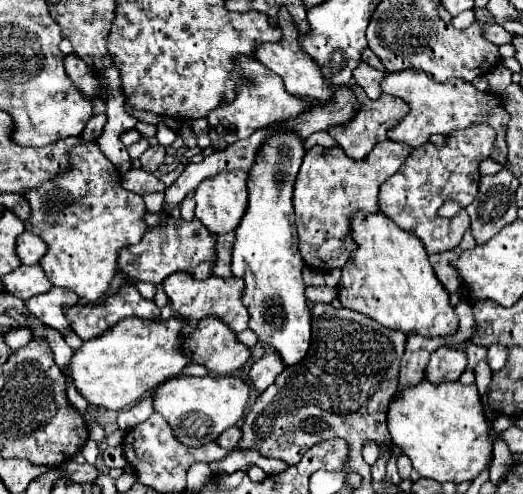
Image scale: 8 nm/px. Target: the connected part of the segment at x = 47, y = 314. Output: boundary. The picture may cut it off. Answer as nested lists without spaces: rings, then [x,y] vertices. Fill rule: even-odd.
[[[53,287],[51,291],[37,295],[33,299],[29,299],[25,305],[27,309],[39,319],[43,321],[47,327],[59,329],[59,333],[63,333],[65,341],[71,345],[71,349],[75,351],[75,345],[83,345],[83,341],[71,331],[63,309],[69,305],[75,305],[79,301],[79,295],[73,291],[65,291],[59,287]]]

